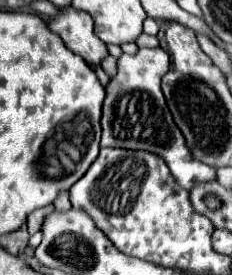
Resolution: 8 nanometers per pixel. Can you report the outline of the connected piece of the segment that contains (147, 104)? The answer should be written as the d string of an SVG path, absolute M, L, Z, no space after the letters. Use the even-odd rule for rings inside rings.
M138 49L136 55L126 55L122 53L118 57L118 63L116 63L118 71L114 77L110 77L108 85L106 85L106 99L104 99L104 105L102 105L102 141L100 141L100 147L124 147L124 149L144 149L144 151L150 151L150 153L156 153L160 155L172 175L176 177L176 181L186 187L186 189L192 189L194 185L198 183L206 183L206 181L214 181L216 179L216 171L200 161L196 161L190 153L188 153L188 147L184 145L184 137L180 133L180 129L174 125L172 121L172 115L166 107L166 99L160 91L160 79L164 77L164 73L168 71L170 67L170 55L164 51L164 49Z

